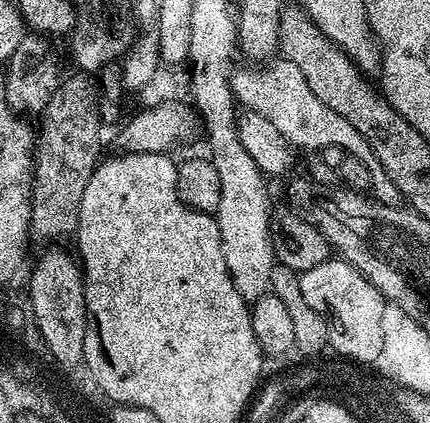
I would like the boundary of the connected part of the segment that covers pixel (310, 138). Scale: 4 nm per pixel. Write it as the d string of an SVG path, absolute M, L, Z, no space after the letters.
M283 56L274 62L274 66L262 69L259 76L254 72L244 72L231 81L229 85L235 101L243 109L266 118L295 149L319 152L324 147L339 146L345 155L355 157L365 164L370 172L370 180L374 179L374 168L380 167L380 162L368 140L352 122L341 117L330 106L325 106L316 97L308 80L294 62Z

